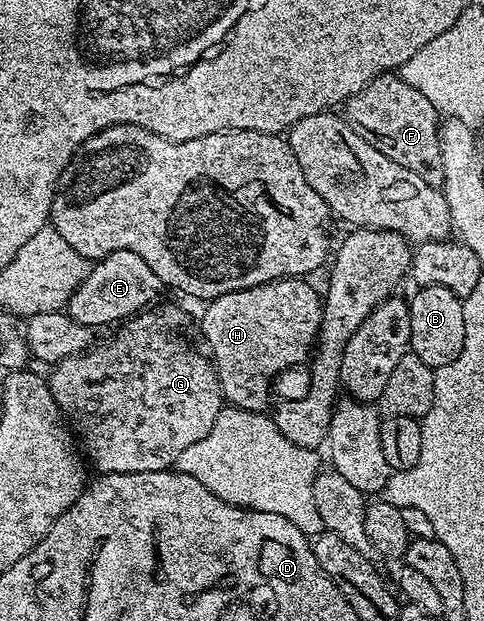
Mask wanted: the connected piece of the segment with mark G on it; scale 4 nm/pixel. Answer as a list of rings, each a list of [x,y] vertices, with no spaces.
[[[147,308],[125,319],[124,324],[117,327],[118,334],[107,342],[91,345],[90,354],[79,352],[66,358],[48,374],[48,385],[58,409],[80,439],[85,457],[94,461],[95,471],[131,474],[169,470],[184,448],[208,436],[216,416],[222,411],[224,395],[213,361],[205,353],[193,350],[189,340],[178,331],[182,318],[176,311],[158,309]]]

